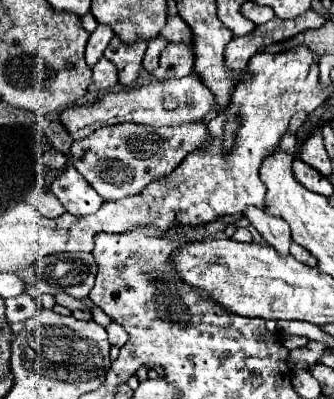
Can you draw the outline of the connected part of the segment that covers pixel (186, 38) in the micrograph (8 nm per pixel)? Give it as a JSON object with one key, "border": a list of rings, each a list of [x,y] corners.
{"border":[[[168,16],[164,30],[160,32],[168,42],[182,42],[188,48],[194,48],[194,36],[190,26],[180,18],[180,16]]]}

